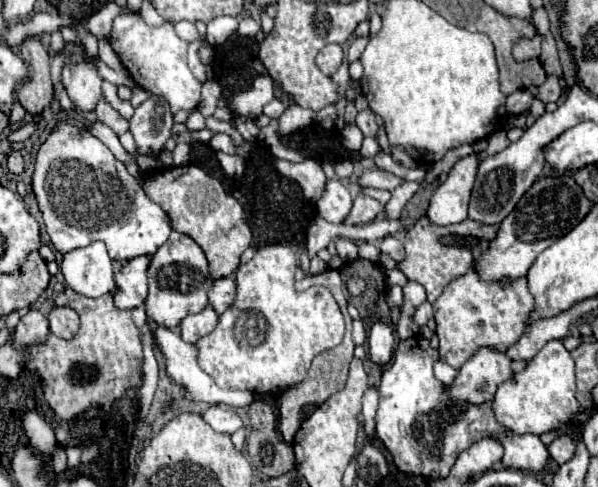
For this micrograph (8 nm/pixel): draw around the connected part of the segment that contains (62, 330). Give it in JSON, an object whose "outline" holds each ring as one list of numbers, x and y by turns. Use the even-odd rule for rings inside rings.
{"outline":[[53,308,49,314,51,332,59,338,73,338,79,330,79,316,73,308]]}

